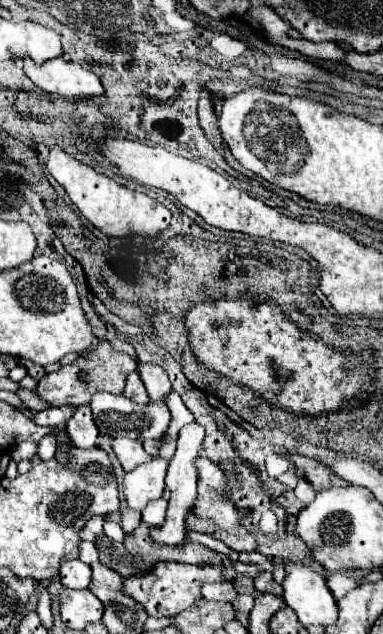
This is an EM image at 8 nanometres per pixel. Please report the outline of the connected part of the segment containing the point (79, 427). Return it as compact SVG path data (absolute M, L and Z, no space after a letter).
M81 405L81 407L77 409L77 413L69 419L69 423L67 423L67 435L69 435L69 441L71 441L75 447L81 447L81 449L95 447L99 429L97 429L97 425L93 423L89 405L85 405L85 407Z

